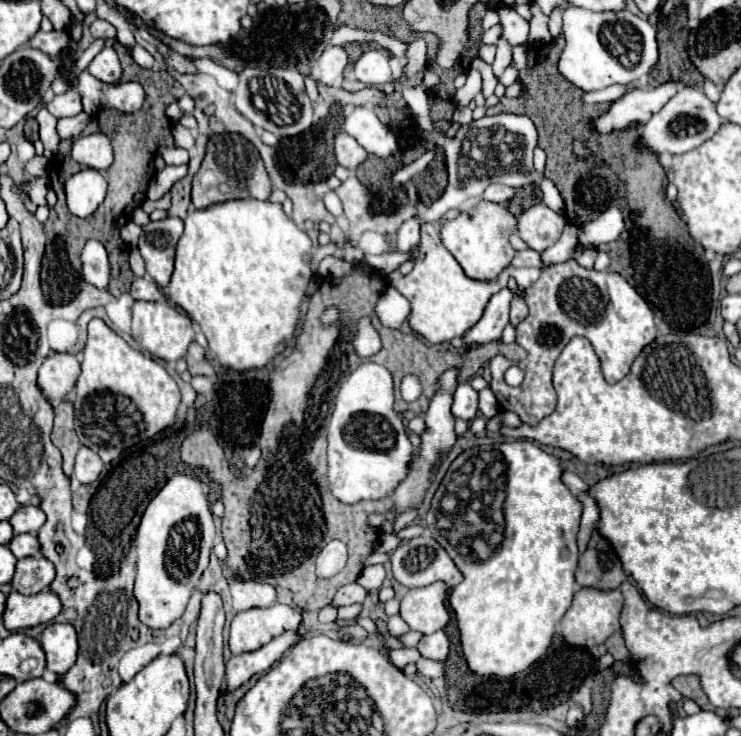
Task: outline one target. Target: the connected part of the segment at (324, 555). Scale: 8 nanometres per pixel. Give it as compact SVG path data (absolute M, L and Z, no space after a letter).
M329 541L327 547L323 547L317 557L317 575L333 577L345 567L345 563L347 563L347 547L341 541Z

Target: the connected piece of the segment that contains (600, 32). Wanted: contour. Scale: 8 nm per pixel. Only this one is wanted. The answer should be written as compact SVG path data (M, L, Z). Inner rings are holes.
M567 7L563 9L563 35L565 35L565 49L559 57L557 69L559 73L577 85L583 91L595 91L605 89L613 83L631 83L633 79L647 75L651 67L657 63L657 39L655 39L655 27L647 19L639 19L631 11L609 11L609 13L593 13L589 9L581 7ZM619 33L643 33L643 55L633 67L623 67L615 53L615 39L619 39ZM613 41L613 43L609 43ZM613 45L613 47L609 47Z

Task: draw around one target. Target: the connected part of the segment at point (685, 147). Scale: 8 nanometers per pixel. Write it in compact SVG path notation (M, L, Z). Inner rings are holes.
M683 87L657 115L651 117L649 123L643 125L641 145L647 145L657 155L661 155L663 151L687 153L711 139L721 127L721 123L723 121L715 111L715 103L703 91L699 91L699 87Z

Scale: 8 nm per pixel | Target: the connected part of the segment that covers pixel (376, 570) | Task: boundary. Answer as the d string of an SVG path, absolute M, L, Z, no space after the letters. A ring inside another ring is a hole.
M371 565L371 567L365 567L361 571L357 583L373 593L383 585L383 579L385 579L385 567L383 565Z

